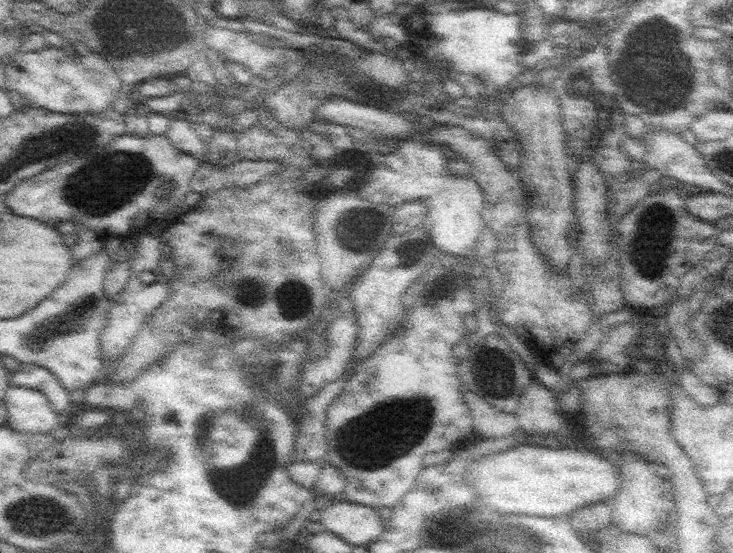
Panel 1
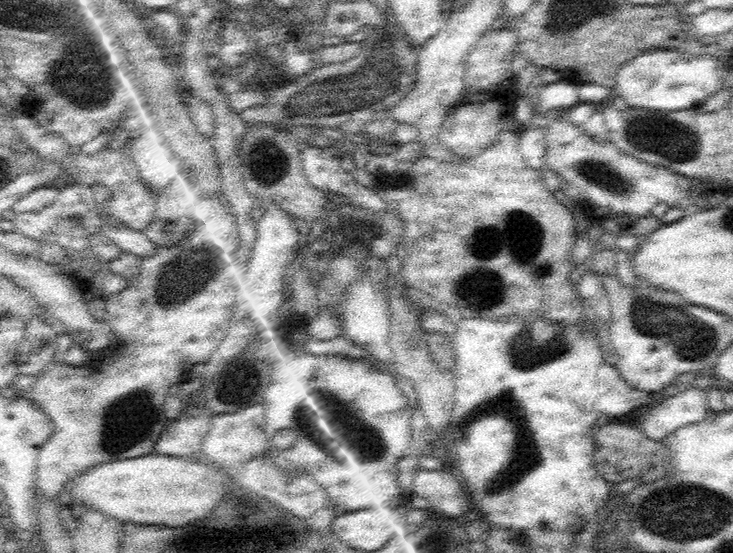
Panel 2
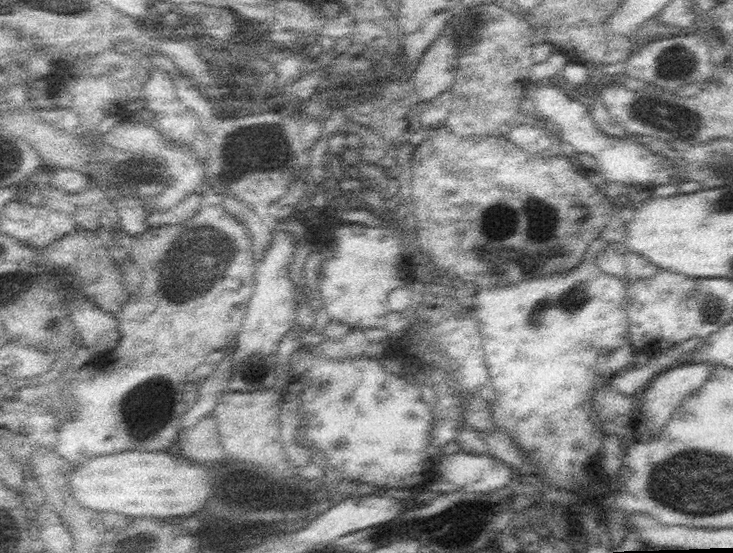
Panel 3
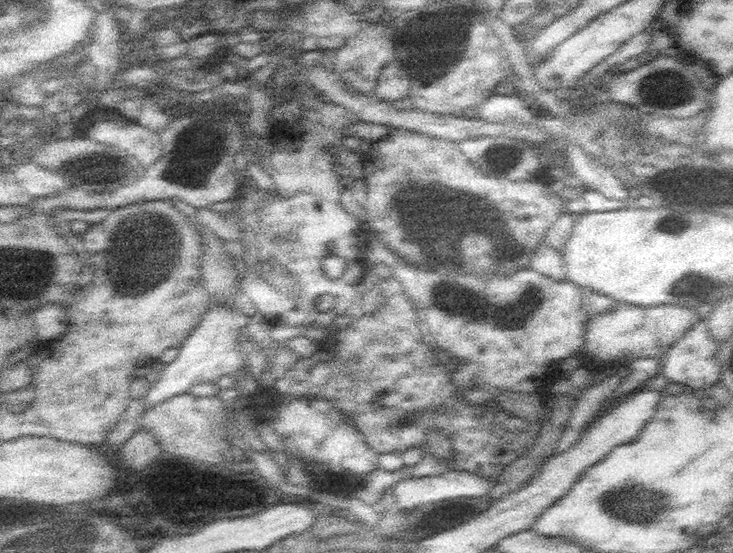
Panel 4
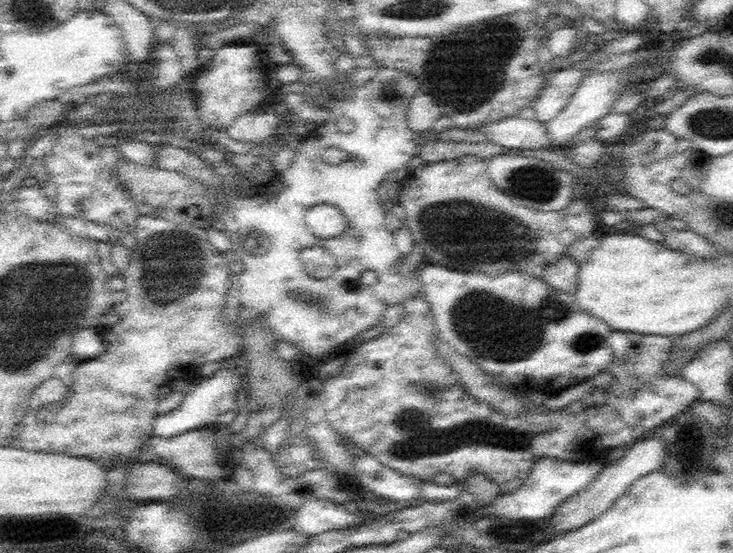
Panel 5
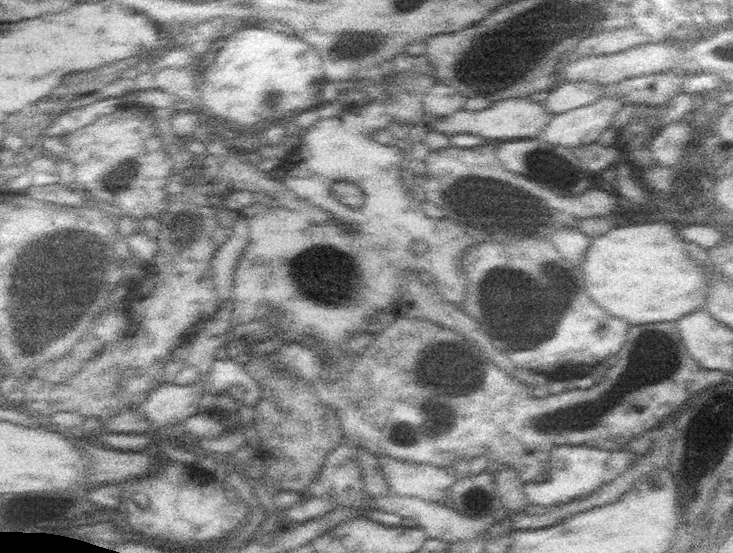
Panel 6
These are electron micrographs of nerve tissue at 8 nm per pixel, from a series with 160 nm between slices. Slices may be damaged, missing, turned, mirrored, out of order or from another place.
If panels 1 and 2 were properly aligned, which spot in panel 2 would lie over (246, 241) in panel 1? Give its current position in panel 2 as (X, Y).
(483, 237)

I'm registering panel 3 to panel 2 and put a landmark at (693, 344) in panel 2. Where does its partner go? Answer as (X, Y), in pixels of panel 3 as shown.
(707, 309)

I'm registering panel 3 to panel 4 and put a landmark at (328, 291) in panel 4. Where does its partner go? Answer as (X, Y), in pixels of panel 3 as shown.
(375, 287)

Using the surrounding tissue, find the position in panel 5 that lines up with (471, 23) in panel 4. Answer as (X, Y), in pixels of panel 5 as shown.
(508, 49)

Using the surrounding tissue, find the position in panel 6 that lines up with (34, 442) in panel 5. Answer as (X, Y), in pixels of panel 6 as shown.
(52, 419)

